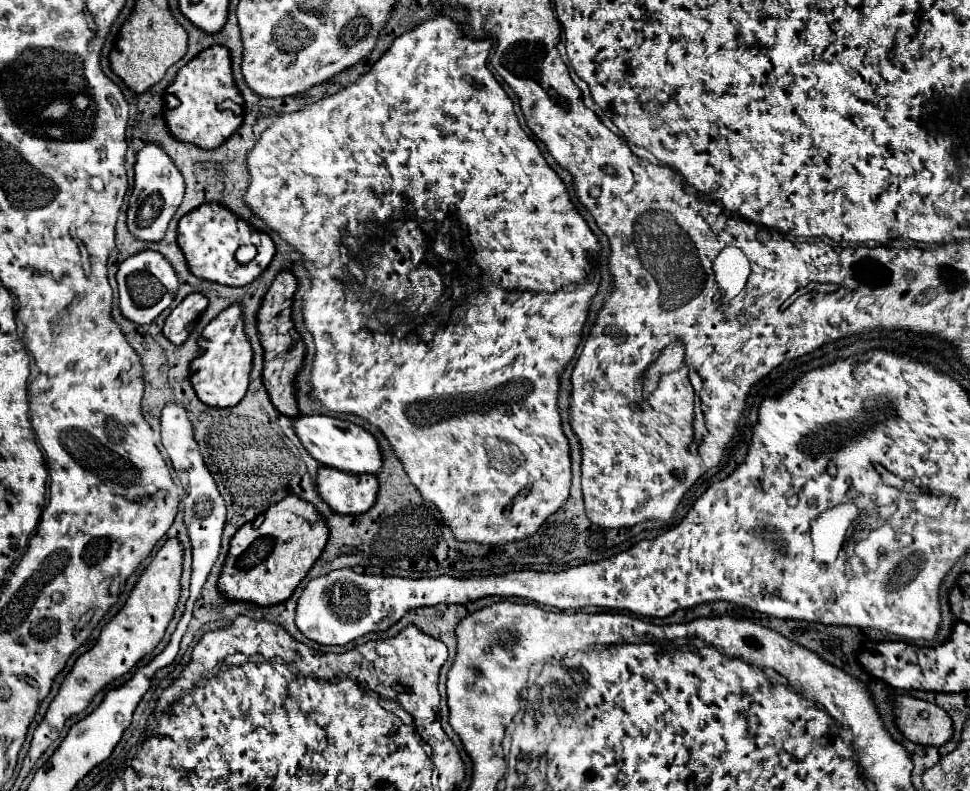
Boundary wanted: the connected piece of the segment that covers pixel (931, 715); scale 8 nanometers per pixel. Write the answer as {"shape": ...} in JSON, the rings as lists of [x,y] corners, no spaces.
{"shape":[[[903,694],[895,698],[895,714],[899,730],[911,742],[943,746],[953,736],[953,720],[937,704]]]}

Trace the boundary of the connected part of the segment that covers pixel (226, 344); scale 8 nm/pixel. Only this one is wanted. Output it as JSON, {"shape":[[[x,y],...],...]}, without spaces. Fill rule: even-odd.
{"shape":[[[235,302],[229,308],[225,308],[221,314],[217,314],[209,326],[201,334],[205,340],[201,346],[199,358],[193,360],[193,388],[201,402],[207,406],[235,406],[243,400],[249,388],[249,376],[253,370],[253,348],[249,342],[249,336],[245,334],[245,322],[243,322],[243,304]]]}

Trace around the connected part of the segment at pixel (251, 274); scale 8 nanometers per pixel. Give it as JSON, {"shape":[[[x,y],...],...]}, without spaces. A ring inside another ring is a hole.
{"shape":[[[217,202],[201,204],[199,208],[185,214],[179,220],[177,242],[187,258],[189,270],[193,274],[197,274],[199,278],[205,278],[209,282],[217,282],[217,284],[225,284],[225,286],[245,286],[245,284],[253,282],[269,266],[269,262],[275,256],[275,244],[265,232],[257,230],[255,226],[251,226],[249,222],[239,218],[235,212],[231,212],[227,206],[217,204]],[[245,244],[253,244],[257,248],[257,256],[247,264],[239,264],[235,260],[235,252],[239,246],[245,246]]]}

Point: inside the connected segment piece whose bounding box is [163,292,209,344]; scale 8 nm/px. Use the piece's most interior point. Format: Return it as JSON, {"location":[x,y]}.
{"location":[176,328]}

